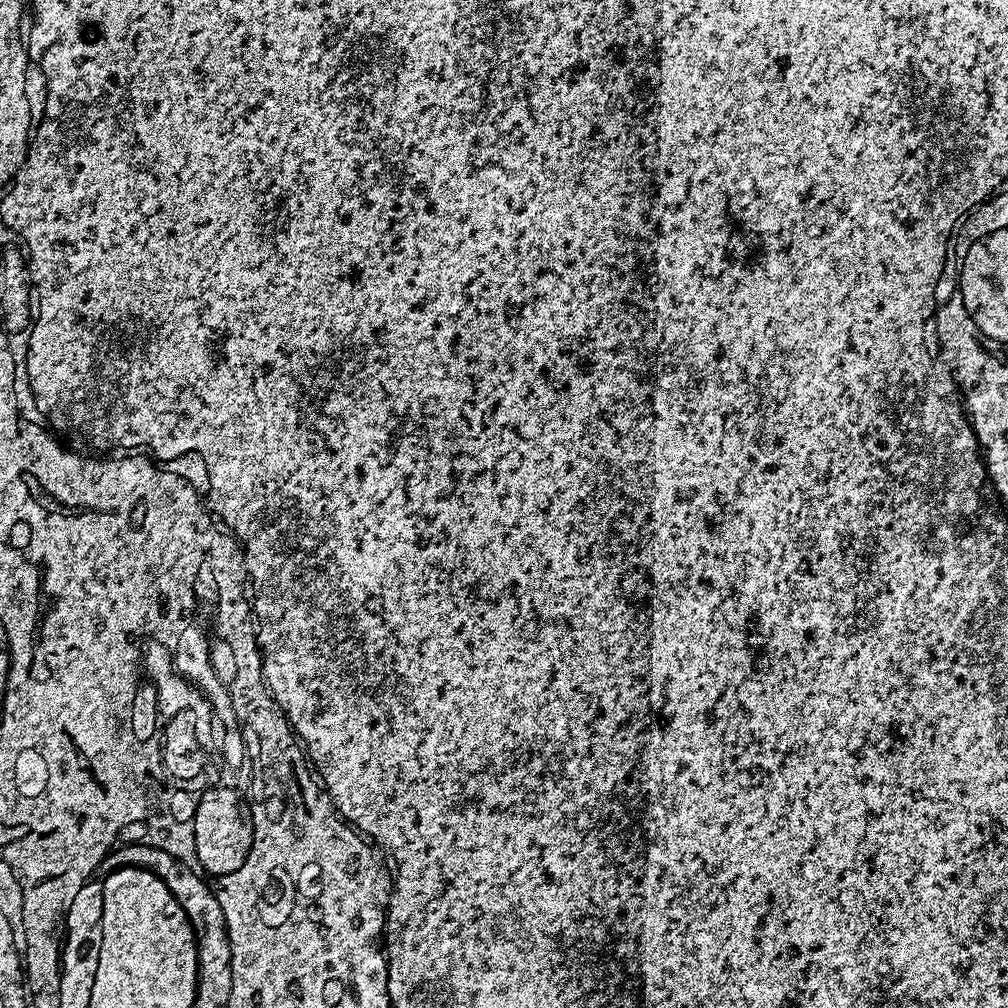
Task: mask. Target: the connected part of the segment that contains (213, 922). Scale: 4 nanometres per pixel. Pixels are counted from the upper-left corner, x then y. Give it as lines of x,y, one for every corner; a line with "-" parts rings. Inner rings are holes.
137,844
134,852
138,859
139,867
147,868
149,872
155,872
156,876
163,882
176,882
176,884
186,884
182,886
184,891
196,892
196,912
202,908
202,922
204,922
204,936
206,936
206,946
198,946
198,979
204,983
204,992
224,992
230,994
232,989
232,951
230,950
230,938
228,937
228,927
226,918
222,914
222,906
218,906
218,901
208,895
204,890
204,885
196,880
193,870
182,866
182,862
171,860
170,854
166,850
158,850
151,844
-
208,956
214,958
212,964
208,964

